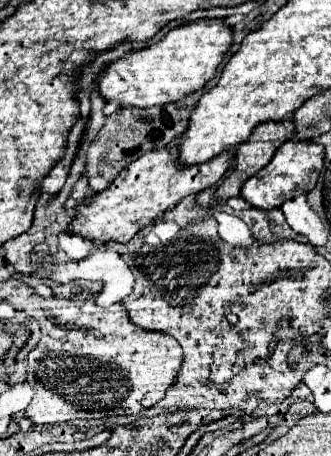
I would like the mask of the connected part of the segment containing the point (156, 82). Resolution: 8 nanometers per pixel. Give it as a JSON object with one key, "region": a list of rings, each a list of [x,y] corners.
{"region":[[[200,19],[188,25],[180,25],[164,35],[156,45],[140,51],[130,51],[126,57],[106,65],[98,79],[98,89],[106,101],[120,105],[152,107],[164,103],[176,103],[182,97],[200,91],[210,79],[214,79],[222,57],[232,45],[232,27],[222,19]]]}

